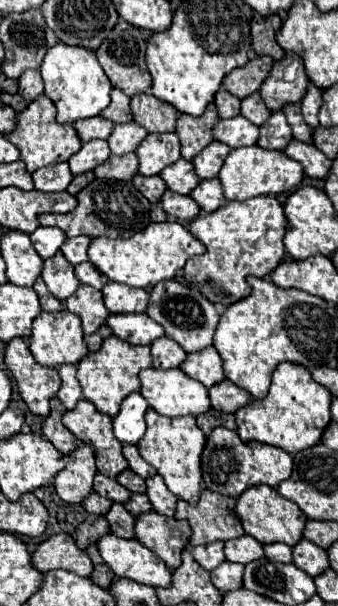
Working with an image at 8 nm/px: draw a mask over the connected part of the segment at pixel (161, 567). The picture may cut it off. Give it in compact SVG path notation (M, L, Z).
M107 534L99 540L99 552L105 564L119 576L147 584L153 588L169 588L171 570L145 548L139 540L125 540L113 534Z

